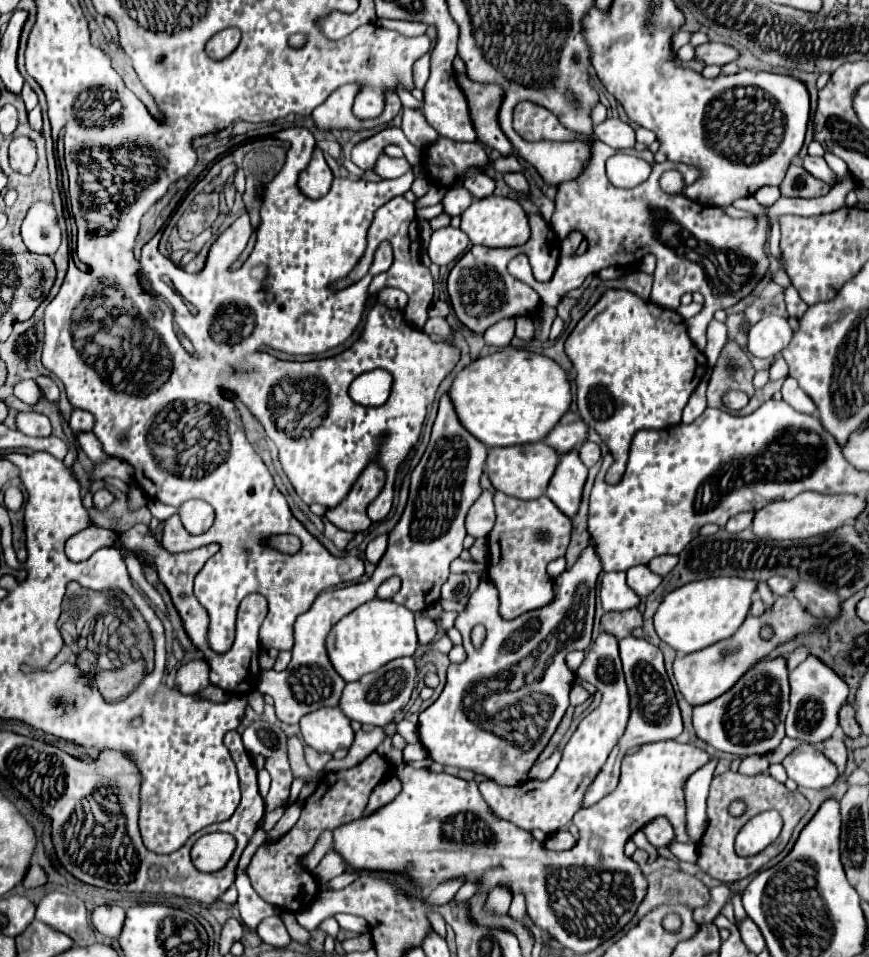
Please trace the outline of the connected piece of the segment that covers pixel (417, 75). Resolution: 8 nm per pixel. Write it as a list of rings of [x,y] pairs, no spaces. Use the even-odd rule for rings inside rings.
[[[429,54],[421,56],[417,64],[413,64],[413,84],[415,88],[423,88],[429,78]]]

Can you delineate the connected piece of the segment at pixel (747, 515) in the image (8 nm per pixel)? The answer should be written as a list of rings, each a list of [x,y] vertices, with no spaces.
[[[741,512],[741,514],[733,516],[733,518],[727,522],[725,530],[727,530],[727,532],[741,532],[741,530],[749,528],[751,522],[753,522],[753,512]]]

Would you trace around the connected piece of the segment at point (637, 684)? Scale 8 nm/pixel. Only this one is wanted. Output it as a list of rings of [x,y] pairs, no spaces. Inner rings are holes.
[[[635,636],[619,640],[619,650],[621,650],[623,672],[629,688],[629,698],[631,698],[631,716],[627,722],[625,736],[619,740],[619,746],[609,754],[609,760],[605,764],[605,770],[609,770],[605,772],[607,776],[615,776],[617,760],[621,760],[629,748],[643,746],[649,742],[659,742],[659,740],[675,740],[683,732],[681,712],[679,712],[673,686],[665,672],[663,652],[657,646],[649,644],[647,640],[635,638]]]

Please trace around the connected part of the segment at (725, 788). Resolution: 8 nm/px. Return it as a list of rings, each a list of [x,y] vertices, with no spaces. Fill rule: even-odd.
[[[725,772],[721,776],[715,776],[713,782],[711,782],[711,792],[709,792],[709,798],[707,798],[707,818],[709,818],[709,826],[699,842],[699,862],[697,866],[703,868],[709,876],[717,878],[719,882],[725,882],[725,884],[731,884],[731,882],[737,882],[737,880],[743,880],[751,874],[755,874],[757,870],[761,870],[771,858],[775,858],[789,842],[795,826],[799,824],[799,820],[805,816],[805,812],[809,810],[809,800],[801,794],[801,792],[791,792],[777,780],[773,780],[769,776],[769,772],[765,774],[757,774],[757,776],[741,776],[739,772]],[[735,798],[743,798],[745,804],[747,804],[747,812],[739,818],[733,818],[729,812],[727,812],[727,806],[731,800]],[[765,810],[777,810],[781,812],[781,818],[783,818],[783,830],[781,830],[781,836],[769,844],[763,852],[759,852],[757,856],[749,856],[749,858],[741,858],[735,854],[735,836],[737,832],[743,828],[743,824],[747,824],[755,814],[761,814]]]

